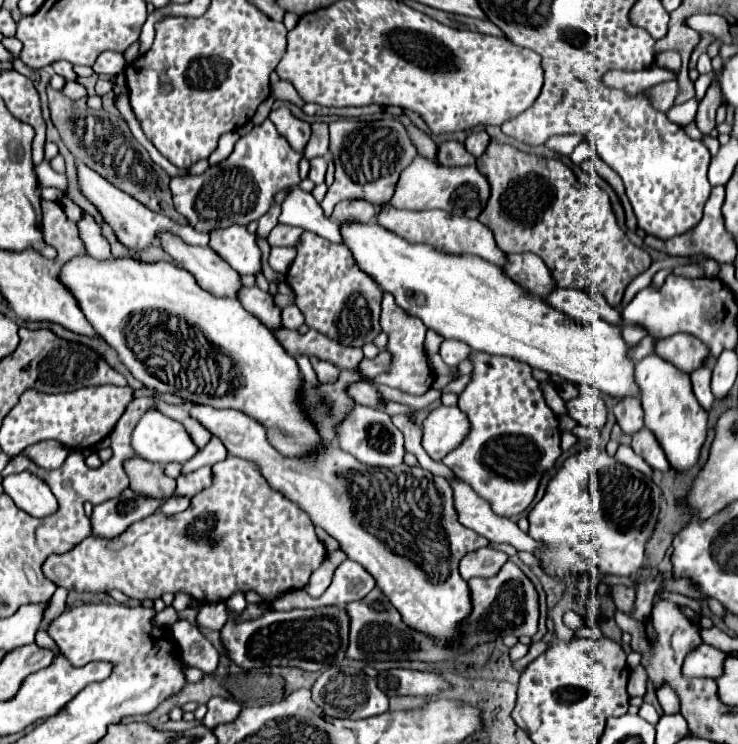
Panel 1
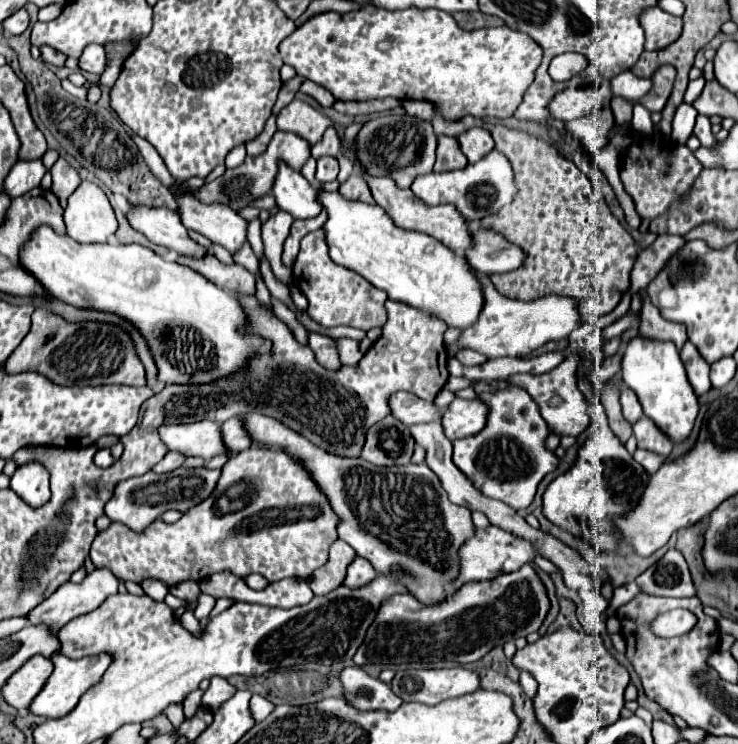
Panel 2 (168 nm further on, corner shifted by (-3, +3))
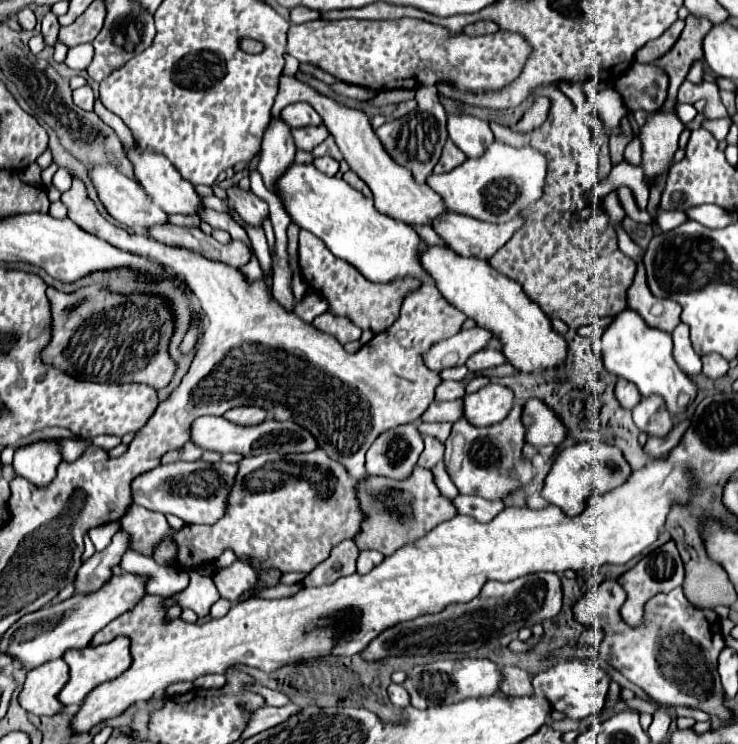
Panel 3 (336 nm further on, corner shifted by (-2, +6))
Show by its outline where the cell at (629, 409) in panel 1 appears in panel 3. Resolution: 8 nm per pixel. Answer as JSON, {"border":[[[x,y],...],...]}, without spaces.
{"border":[[[618,378],[618,382],[616,382],[616,398],[624,408],[632,410],[642,396],[640,396],[638,388],[632,382],[628,382],[624,378]]]}

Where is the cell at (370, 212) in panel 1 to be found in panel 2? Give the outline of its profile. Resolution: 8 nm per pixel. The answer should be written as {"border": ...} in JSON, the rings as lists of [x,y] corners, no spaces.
{"border":[[[353,173],[341,187],[339,187],[339,193],[349,199],[349,201],[363,201],[363,203],[369,203],[369,205],[375,205],[375,199],[369,191],[369,185],[367,181],[359,175],[359,173]]]}

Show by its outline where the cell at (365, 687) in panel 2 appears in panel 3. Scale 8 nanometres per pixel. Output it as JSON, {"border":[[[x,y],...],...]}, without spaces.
{"border":[[[390,684],[388,694],[390,694],[390,700],[394,706],[398,706],[398,708],[410,706],[410,694],[406,692],[406,688],[402,684]]]}

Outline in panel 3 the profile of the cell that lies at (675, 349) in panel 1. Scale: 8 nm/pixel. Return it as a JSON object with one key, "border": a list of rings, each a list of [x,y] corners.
{"border":[[[638,264],[638,272],[630,288],[626,290],[626,302],[628,302],[628,308],[636,310],[646,320],[648,326],[670,332],[680,322],[680,306],[676,302],[656,298],[650,294],[642,264]]]}

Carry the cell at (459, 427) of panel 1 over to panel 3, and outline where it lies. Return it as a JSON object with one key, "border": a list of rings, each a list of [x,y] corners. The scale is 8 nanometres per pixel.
{"border":[[[488,384],[474,394],[464,396],[464,418],[474,426],[492,426],[502,422],[514,406],[514,392],[502,384]]]}

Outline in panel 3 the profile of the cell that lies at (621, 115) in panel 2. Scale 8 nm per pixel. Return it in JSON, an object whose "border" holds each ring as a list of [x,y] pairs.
{"border":[[[634,62],[630,70],[616,80],[616,90],[622,94],[630,112],[654,112],[666,100],[668,74],[654,64]]]}

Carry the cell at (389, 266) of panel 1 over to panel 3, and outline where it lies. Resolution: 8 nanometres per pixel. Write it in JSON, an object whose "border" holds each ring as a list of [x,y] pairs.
{"border":[[[292,162],[276,180],[276,196],[296,226],[310,230],[336,258],[350,262],[368,280],[392,282],[400,276],[416,276],[422,282],[430,280],[418,262],[422,248],[420,236],[408,224],[378,212],[372,198],[362,196],[342,178],[326,176],[314,164]]]}

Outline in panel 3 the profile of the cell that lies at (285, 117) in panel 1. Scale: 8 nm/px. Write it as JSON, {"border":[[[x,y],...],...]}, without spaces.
{"border":[[[298,102],[298,104],[286,106],[280,116],[292,128],[302,128],[302,126],[310,126],[310,124],[322,124],[320,114],[316,114],[316,110],[306,102]]]}

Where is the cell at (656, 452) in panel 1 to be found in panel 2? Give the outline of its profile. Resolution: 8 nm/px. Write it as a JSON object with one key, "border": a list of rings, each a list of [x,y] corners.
{"border":[[[641,417],[633,425],[633,435],[637,439],[639,449],[653,451],[661,457],[669,457],[669,453],[673,449],[673,443],[665,437],[665,433],[661,433],[659,427],[655,427],[655,423],[649,417]]]}

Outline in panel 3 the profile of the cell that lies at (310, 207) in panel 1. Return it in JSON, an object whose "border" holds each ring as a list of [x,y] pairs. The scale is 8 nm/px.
{"border":[[[272,118],[264,130],[258,160],[258,172],[262,174],[266,188],[274,190],[274,182],[280,174],[284,174],[284,168],[290,166],[294,154],[296,144],[292,138],[292,128],[282,118]]]}

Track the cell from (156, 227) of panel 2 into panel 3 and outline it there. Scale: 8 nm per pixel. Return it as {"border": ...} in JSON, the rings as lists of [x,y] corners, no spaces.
{"border":[[[112,164],[88,166],[88,176],[92,180],[92,186],[98,192],[100,202],[108,210],[108,214],[114,216],[120,224],[128,226],[130,230],[146,232],[146,226],[162,224],[168,220],[168,216],[162,212],[162,208],[154,206],[154,202],[150,202],[150,198],[146,198],[146,194],[142,194],[142,188],[138,186],[138,182],[134,182],[132,178],[126,178],[122,172],[118,172],[116,166],[112,166]]]}

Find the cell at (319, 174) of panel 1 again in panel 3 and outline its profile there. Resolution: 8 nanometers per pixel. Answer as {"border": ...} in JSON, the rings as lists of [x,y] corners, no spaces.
{"border":[[[330,156],[316,158],[316,160],[314,160],[314,166],[316,166],[320,172],[328,174],[328,176],[336,176],[336,174],[338,174],[338,162],[336,162],[334,158],[330,158]]]}

